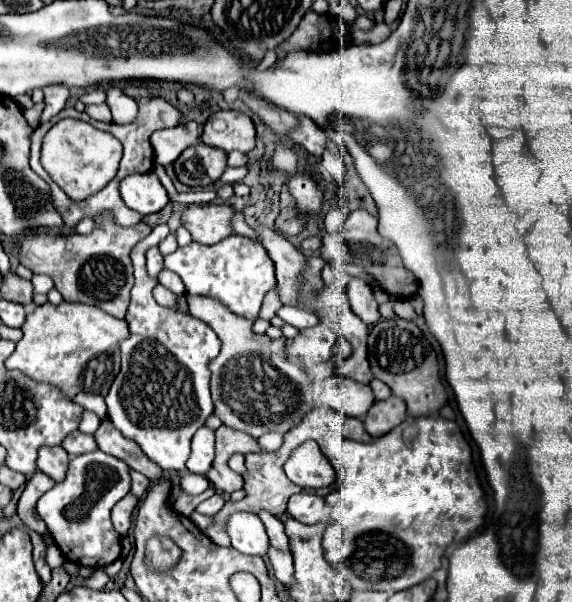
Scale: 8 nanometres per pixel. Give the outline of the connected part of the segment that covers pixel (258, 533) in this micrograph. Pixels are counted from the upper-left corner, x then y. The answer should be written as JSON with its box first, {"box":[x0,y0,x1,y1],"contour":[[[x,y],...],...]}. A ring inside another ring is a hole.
{"box":[226,512,268,556],"contour":[[[234,512],[226,520],[226,534],[230,536],[232,546],[242,554],[266,556],[268,552],[268,536],[256,514]]]}

